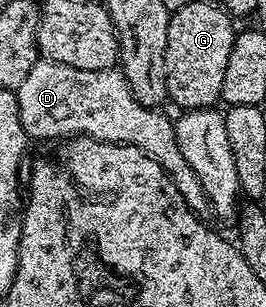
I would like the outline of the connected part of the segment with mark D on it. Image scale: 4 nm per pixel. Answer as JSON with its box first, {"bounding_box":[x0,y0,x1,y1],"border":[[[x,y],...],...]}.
{"bounding_box":[16,62,187,170],"border":[[[39,62],[28,70],[24,82],[20,82],[16,89],[16,95],[18,117],[27,137],[57,141],[59,138],[91,136],[109,144],[130,144],[139,148],[167,170],[187,167],[177,148],[171,117],[144,107],[132,94],[121,71],[114,68],[76,70],[63,64]]]}

